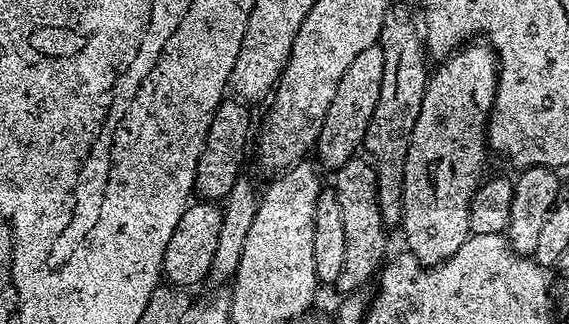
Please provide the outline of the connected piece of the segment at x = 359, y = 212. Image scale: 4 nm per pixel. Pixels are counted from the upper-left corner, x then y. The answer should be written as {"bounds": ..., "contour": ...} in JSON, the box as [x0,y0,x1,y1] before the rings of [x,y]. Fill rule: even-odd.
{"bounds":[333,158,388,297],"contour":[[[366,158],[350,159],[344,167],[334,172],[333,190],[337,197],[337,205],[341,205],[341,222],[345,229],[345,262],[341,264],[341,273],[334,283],[334,290],[346,297],[363,289],[367,282],[376,278],[377,272],[384,266],[388,258],[387,231],[381,209],[377,201],[377,181],[375,168]]]}

